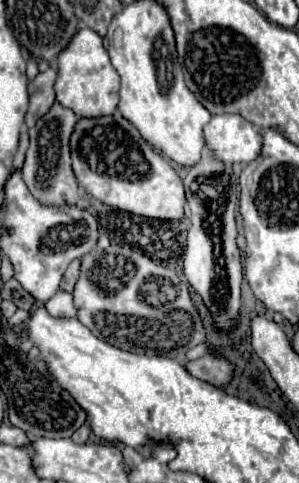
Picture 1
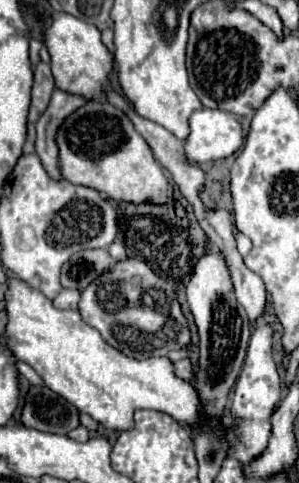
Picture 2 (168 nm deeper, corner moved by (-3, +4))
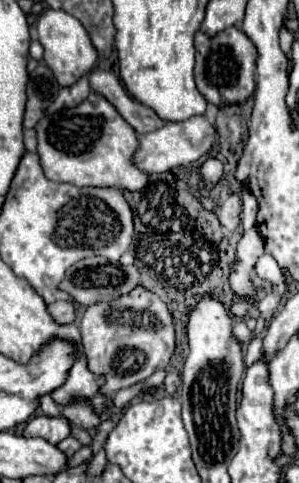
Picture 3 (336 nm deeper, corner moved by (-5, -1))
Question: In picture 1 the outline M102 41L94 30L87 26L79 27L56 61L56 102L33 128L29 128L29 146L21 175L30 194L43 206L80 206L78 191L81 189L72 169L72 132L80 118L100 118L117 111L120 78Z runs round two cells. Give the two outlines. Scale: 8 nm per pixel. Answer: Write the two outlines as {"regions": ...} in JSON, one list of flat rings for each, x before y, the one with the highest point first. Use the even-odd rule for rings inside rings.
{"regions":[[[87,26,79,27,77,34,73,35,68,47,61,51,56,61,58,68,54,85,56,101,72,110,79,119,100,118,117,111,120,78,102,41,102,37,94,30]],[[56,101,49,112,37,120,33,128,29,128,29,146,21,175,30,194,38,202,43,203,43,206,61,207,81,204,78,201,80,200,78,191,81,192,81,189,73,174,70,149,70,139,78,120,78,116,72,110]]]}

